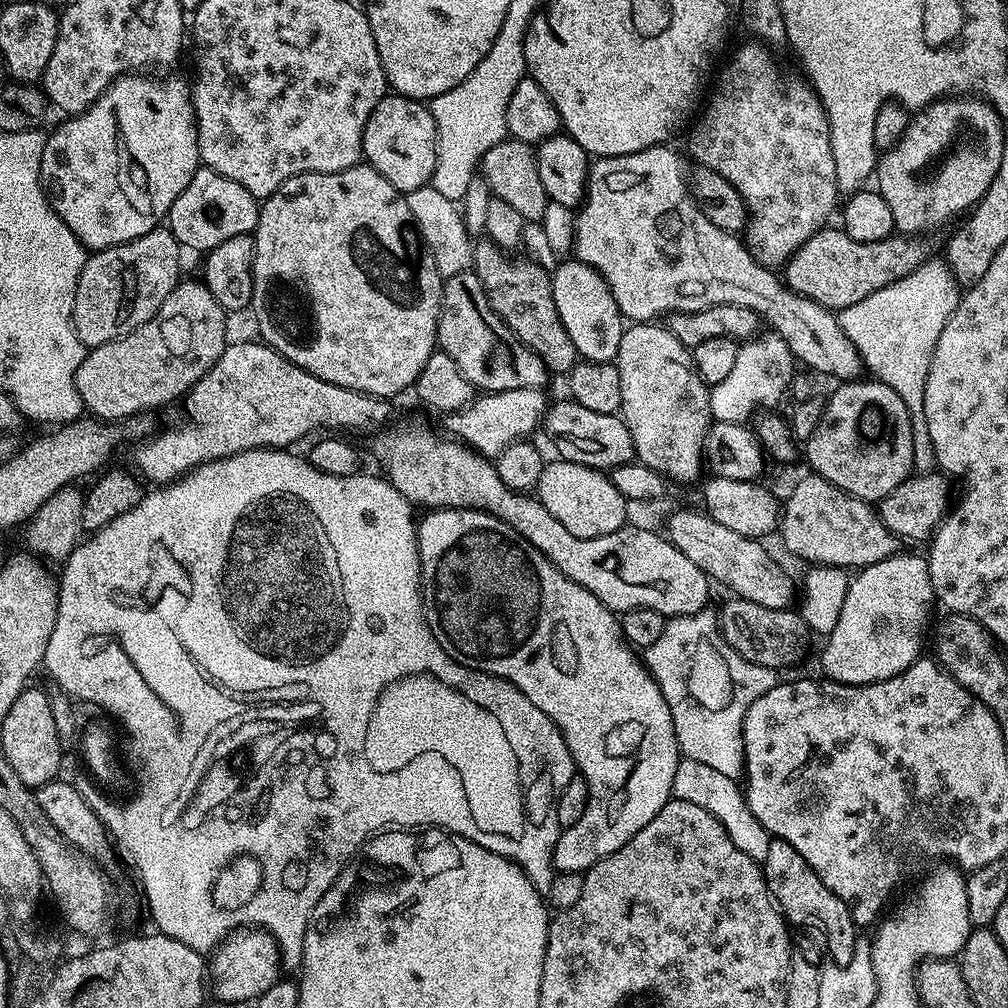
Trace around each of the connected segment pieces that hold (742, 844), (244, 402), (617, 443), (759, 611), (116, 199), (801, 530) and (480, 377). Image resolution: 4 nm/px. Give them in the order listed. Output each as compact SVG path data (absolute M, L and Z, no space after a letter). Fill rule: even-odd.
M681 759L678 770L674 770L674 786L672 794L682 802L694 802L694 806L702 806L702 810L710 810L718 822L722 822L722 830L730 834L730 842L742 850L742 854L750 854L757 862L763 862L770 850L770 842L774 837L754 818L744 796L743 787L734 778L726 778L718 770L706 766L706 762L694 762Z
M248 340L242 341L241 344L236 344L236 342L229 343L228 347L225 348L224 352L218 358L218 362L214 362L214 366L210 366L210 370L206 370L206 374L202 374L200 381L188 389L182 400L182 405L184 404L184 420L188 424L172 424L169 428L162 429L160 433L157 431L155 434L149 435L135 445L136 453L133 454L132 460L136 463L137 470L141 472L139 475L145 481L148 479L152 483L152 486L163 486L172 483L174 480L179 480L181 476L187 476L192 469L197 468L200 464L207 464L209 460L224 460L227 456L233 456L239 452L254 450L255 448L279 448L284 450L292 446L295 440L300 440L303 436L308 436L311 432L318 431L319 428L332 428L328 430L340 430L336 428L357 428L360 432L368 431L368 434L372 434L377 430L383 429L389 423L389 401L387 399L378 396L367 396L364 392L355 392L342 386L334 386L330 382L326 382L322 378L318 378L314 374L302 370L297 364L290 362L282 354L278 354L273 348L268 347L267 344L263 342L255 343L251 344Z
M565 398L545 411L542 421L542 432L548 435L550 443L556 447L555 455L561 460L569 460L582 466L611 470L623 464L633 463L636 451L634 450L634 438L630 438L630 430L625 426L623 419L616 414L598 414L598 410L586 410L577 400Z
M731 597L728 600L718 612L720 631L725 642L741 654L742 658L754 665L773 670L781 670L780 668L790 666L803 658L812 633L799 611L761 606L740 597Z
M129 74L119 76L104 93L84 112L69 115L60 121L47 133L42 162L40 163L40 178L52 201L52 208L74 230L74 234L84 243L85 249L99 250L130 242L134 238L142 238L150 230L161 227L165 223L170 206L174 206L174 198L186 190L190 178L194 178L197 168L201 167L200 147L198 146L198 130L196 129L196 111L192 105L192 89L189 81L179 80L172 76L169 80L159 80L156 74Z
M807 475L793 486L788 501L782 504L778 537L790 555L809 560L812 566L828 564L831 568L859 570L901 551L901 541L886 530L879 511L869 501L846 494L826 478Z
M472 270L445 279L436 342L439 351L454 358L458 370L462 370L473 389L485 393L519 388L543 389L544 383L550 379L540 355L526 347L489 306L482 282Z

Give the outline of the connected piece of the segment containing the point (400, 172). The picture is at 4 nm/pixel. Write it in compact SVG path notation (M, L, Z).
M385 94L374 106L362 134L363 159L401 194L429 183L436 165L436 123L427 103L408 96Z

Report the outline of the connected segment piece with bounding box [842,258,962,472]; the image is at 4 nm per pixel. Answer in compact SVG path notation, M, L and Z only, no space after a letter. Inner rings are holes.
M929 258L918 270L906 274L906 278L882 286L882 290L874 290L870 298L862 298L862 302L854 302L854 306L842 310L844 333L854 342L865 369L906 402L914 434L912 466L916 472L937 471L934 442L930 442L930 426L926 426L924 413L926 378L942 326L946 326L950 314L954 314L961 295L961 285L957 284L947 263Z

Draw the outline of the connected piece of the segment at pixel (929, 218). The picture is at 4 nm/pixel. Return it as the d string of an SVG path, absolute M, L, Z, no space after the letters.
M953 94L935 100L909 119L906 134L902 134L899 142L879 157L874 173L875 187L880 196L886 198L886 206L890 206L894 214L897 233L906 236L929 234L935 228L942 227L947 220L960 215L963 217L976 207L990 182L994 182L998 166L1002 166L1002 146L1006 142L1003 123L1005 121L991 103L975 94Z

